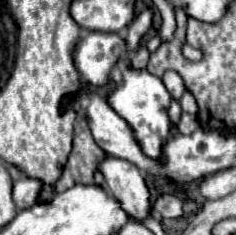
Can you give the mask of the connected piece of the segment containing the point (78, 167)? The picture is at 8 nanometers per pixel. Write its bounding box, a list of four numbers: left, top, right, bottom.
[55,114,109,192]

